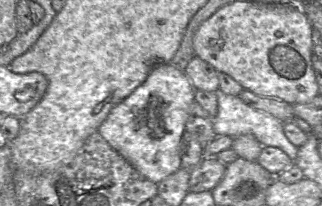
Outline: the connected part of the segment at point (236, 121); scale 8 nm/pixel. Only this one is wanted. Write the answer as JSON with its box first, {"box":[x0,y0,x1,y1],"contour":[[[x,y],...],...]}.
{"box":[213,91,298,161],"contour":[[[215,91],[218,111],[213,118],[216,135],[230,136],[250,134],[262,146],[277,147],[294,161],[298,148],[284,135],[283,122],[245,104],[238,96]]]}

